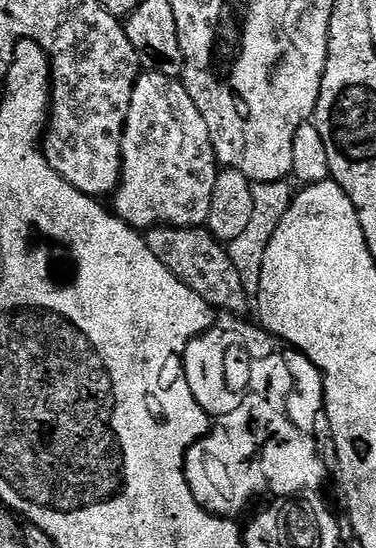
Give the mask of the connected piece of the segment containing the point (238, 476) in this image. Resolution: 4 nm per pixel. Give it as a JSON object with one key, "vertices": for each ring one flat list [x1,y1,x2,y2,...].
{"vertices":[[210,432,197,440,192,448,188,448,183,472,196,502,201,504,205,511,224,518,238,517,238,512,245,511,247,503,265,488,256,465,243,460,243,456,235,452,235,444,231,444,227,436,213,436]]}

